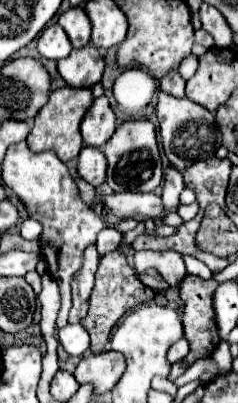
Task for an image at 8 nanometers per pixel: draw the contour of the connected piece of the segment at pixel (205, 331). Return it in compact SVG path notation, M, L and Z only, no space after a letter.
M186 275L182 285L180 285L180 299L186 303L182 313L182 325L184 329L184 337L190 343L190 353L172 365L172 373L168 379L176 379L180 377L190 365L194 365L196 361L204 359L206 355L212 355L212 351L218 347L220 343L220 335L218 335L218 325L216 325L216 315L214 315L214 307L212 307L212 293L216 289L216 281L214 279L200 279L194 275Z

